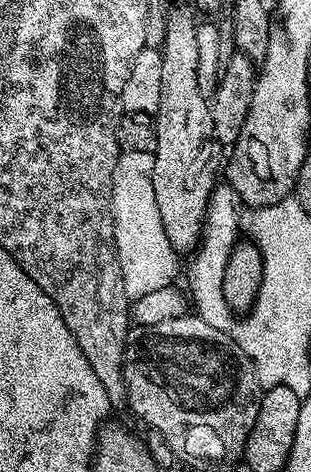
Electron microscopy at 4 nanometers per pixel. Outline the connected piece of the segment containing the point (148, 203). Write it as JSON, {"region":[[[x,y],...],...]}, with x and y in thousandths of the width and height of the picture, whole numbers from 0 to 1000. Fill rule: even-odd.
{"region":[[[386,324],[363,356],[363,398],[357,400],[357,456],[363,458],[363,500],[370,530],[383,538],[389,585],[412,633],[466,636],[479,619],[531,610],[566,595],[579,540],[566,538],[543,500],[531,500],[531,475],[518,475],[518,449],[505,449],[505,415],[492,415],[495,324]]]}

